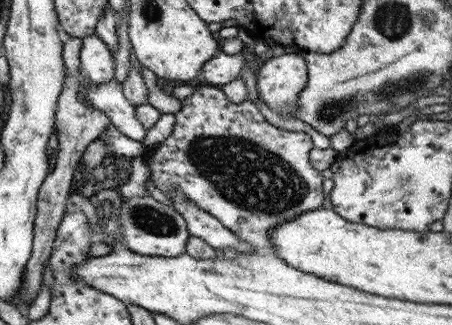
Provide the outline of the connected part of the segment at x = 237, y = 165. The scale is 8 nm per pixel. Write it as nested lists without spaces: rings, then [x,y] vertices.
[[[199,85],[196,86],[190,95],[185,98],[179,98],[181,107],[178,112],[173,113],[174,124],[170,134],[162,142],[145,148],[138,159],[145,160],[149,169],[148,178],[151,179],[157,190],[160,190],[163,195],[169,191],[179,191],[183,197],[188,198],[197,208],[204,210],[213,218],[216,218],[225,228],[228,228],[238,239],[245,241],[247,244],[254,247],[256,250],[270,250],[272,244],[268,239],[270,230],[279,223],[290,221],[298,214],[305,213],[308,210],[318,209],[323,203],[323,192],[321,192],[321,180],[323,176],[321,173],[311,165],[308,161],[308,152],[311,150],[311,138],[303,132],[287,131],[280,127],[275,127],[265,119],[259,110],[253,105],[253,102],[246,98],[239,104],[231,103],[225,94],[217,86]]]

